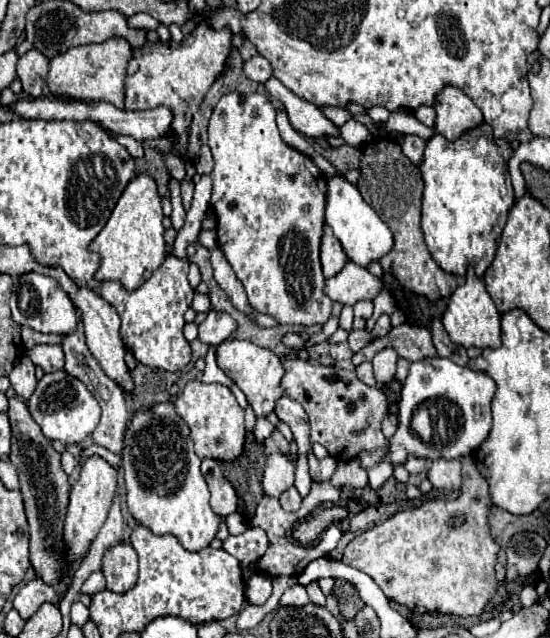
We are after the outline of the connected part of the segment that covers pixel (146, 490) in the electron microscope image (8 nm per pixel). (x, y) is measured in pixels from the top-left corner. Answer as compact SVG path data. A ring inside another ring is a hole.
M158 403L148 409L136 411L130 427L124 435L122 465L126 471L126 497L128 509L138 525L144 525L154 535L174 535L184 549L202 551L218 533L220 517L210 509L208 487L200 473L200 459L194 453L194 443L190 439L188 425L176 415L172 403Z

